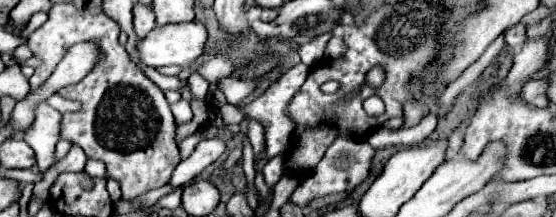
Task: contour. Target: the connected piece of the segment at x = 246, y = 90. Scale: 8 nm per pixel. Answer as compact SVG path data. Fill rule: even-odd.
M221 78L217 86L223 90L227 102L233 106L239 106L243 100L247 100L257 88L255 82L245 82L245 80L235 80L235 78Z

